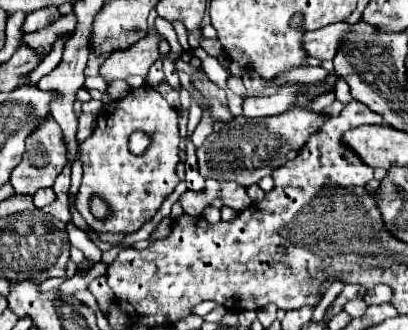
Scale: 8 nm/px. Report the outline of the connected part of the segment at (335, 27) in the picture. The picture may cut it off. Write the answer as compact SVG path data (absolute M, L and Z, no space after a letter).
M360 20L358 24L348 24L348 22L328 24L320 30L304 34L304 50L318 60L332 60L336 56L336 48L340 48L340 40L348 32L378 34L378 28L372 28L372 24L364 24L364 20Z

